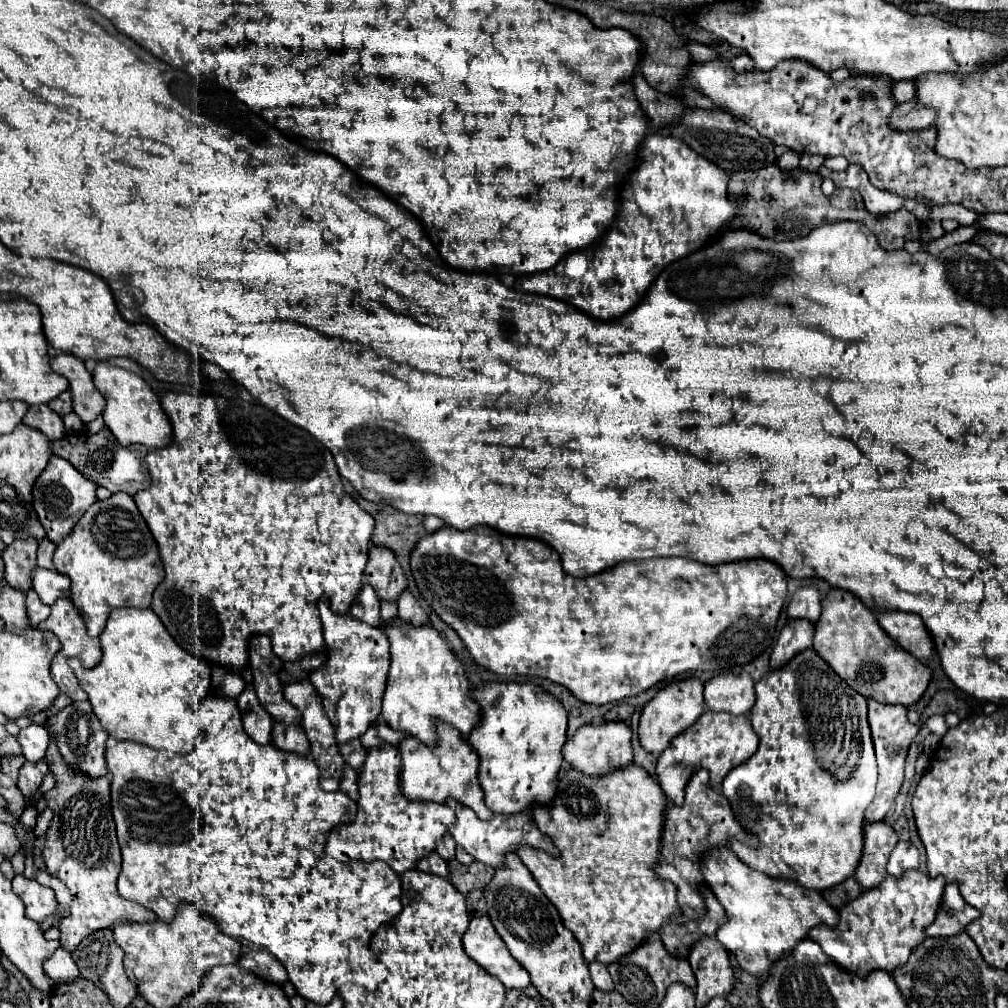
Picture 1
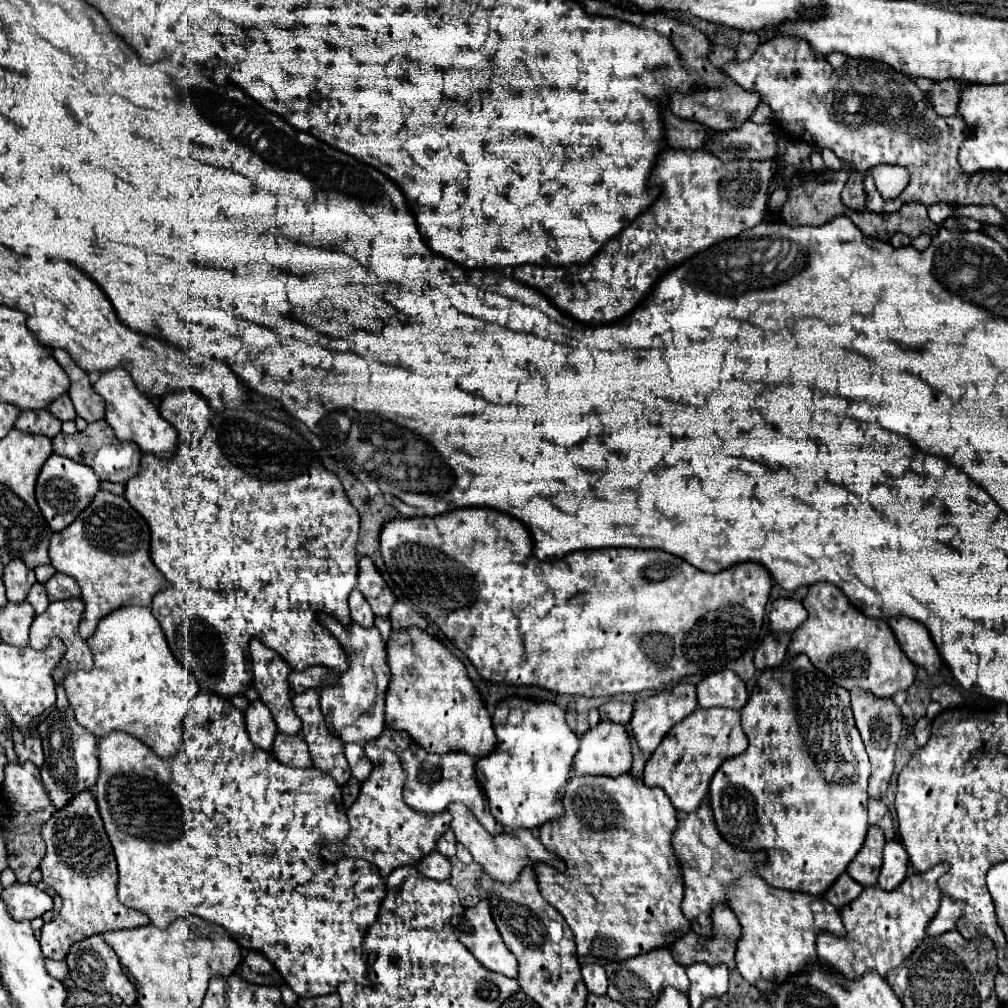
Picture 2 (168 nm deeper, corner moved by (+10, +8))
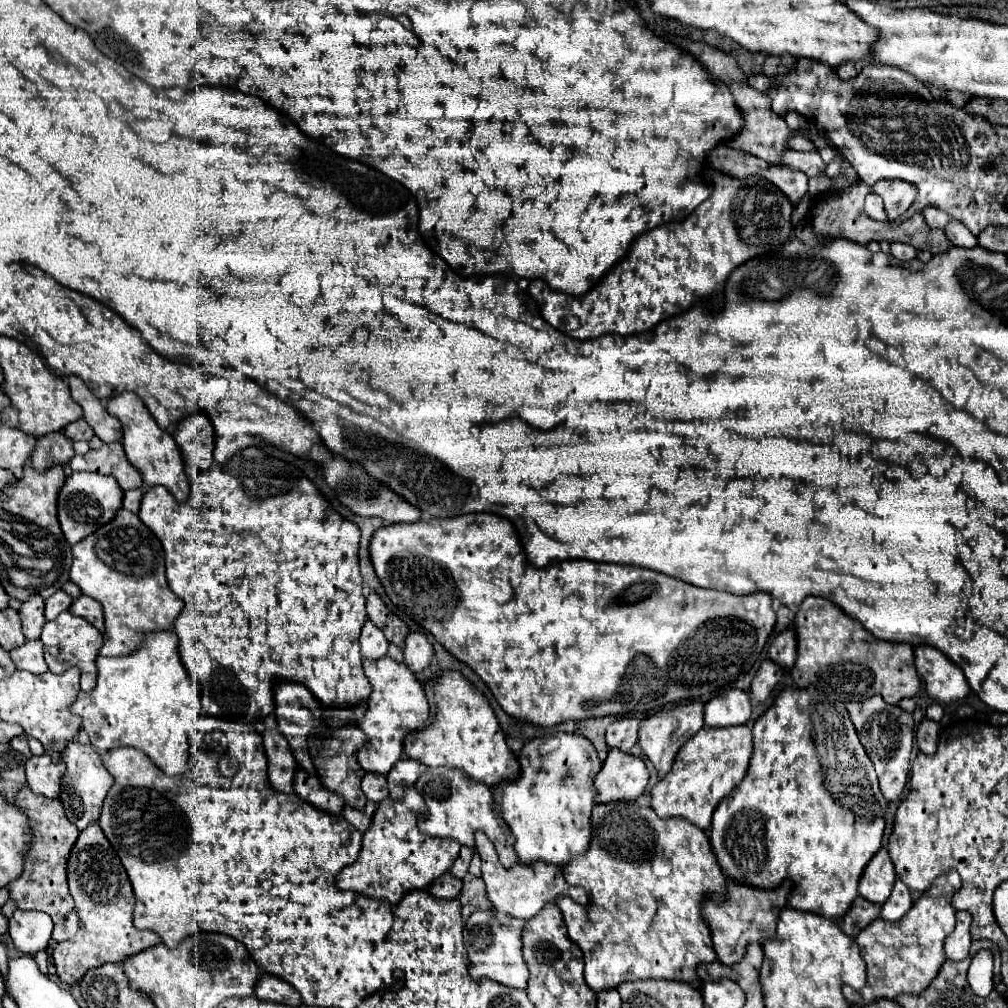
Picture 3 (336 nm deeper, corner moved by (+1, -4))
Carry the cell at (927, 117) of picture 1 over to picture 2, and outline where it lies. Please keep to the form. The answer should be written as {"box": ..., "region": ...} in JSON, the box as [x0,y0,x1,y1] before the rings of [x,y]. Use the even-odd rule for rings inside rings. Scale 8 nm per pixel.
{"box":[928,79,960,115],"region":[[[948,79],[948,81],[938,81],[932,85],[928,93],[928,101],[940,115],[956,115],[958,109],[958,99],[960,99],[960,83]]]}

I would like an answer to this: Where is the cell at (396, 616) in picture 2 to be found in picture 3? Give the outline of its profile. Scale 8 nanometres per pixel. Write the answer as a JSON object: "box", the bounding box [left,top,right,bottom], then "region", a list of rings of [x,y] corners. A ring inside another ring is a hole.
{"box":[403,631,433,673],"region":[[[411,631],[405,639],[403,653],[405,653],[405,665],[413,673],[421,673],[433,657],[433,645],[423,631]]]}

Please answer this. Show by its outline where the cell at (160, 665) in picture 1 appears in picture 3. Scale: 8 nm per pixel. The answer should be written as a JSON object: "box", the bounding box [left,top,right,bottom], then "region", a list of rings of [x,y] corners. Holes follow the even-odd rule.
{"box":[71,631,201,775],"region":[[[153,631],[143,633],[143,641],[139,649],[123,657],[97,657],[97,685],[89,693],[79,693],[71,711],[81,717],[81,727],[87,731],[89,741],[97,751],[105,753],[113,747],[129,745],[141,749],[161,771],[167,775],[183,775],[189,761],[189,729],[197,715],[201,713],[201,697],[197,689],[197,681],[191,677],[177,653],[177,635],[173,631]]]}

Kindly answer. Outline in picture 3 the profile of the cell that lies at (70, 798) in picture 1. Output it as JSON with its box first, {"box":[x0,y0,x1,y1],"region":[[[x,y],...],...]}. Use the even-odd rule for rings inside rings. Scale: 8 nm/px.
{"box":[53,821,161,983],"region":[[[97,821],[79,833],[67,857],[67,883],[81,921],[75,939],[63,941],[53,949],[55,969],[63,983],[77,983],[91,967],[99,967],[103,963],[121,963],[129,955],[161,943],[157,933],[135,929],[131,921],[135,905],[131,883],[123,863],[119,861]]]}

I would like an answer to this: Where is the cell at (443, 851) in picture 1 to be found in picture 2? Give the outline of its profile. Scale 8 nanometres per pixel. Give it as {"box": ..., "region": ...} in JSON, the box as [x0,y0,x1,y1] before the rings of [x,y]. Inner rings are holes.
{"box":[438,829,456,857],"region":[[[448,829],[448,833],[444,833],[444,839],[440,839],[438,841],[438,853],[442,853],[444,857],[454,857],[456,855],[456,835],[454,835],[454,831],[452,829]]]}

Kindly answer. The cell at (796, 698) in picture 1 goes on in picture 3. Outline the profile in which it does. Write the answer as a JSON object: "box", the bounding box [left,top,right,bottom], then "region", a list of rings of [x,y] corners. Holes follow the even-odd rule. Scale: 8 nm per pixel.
{"box":[711,685,887,919],"region":[[[791,685],[791,687],[781,689],[775,703],[755,721],[753,743],[755,743],[755,749],[753,749],[751,765],[749,765],[745,779],[737,785],[737,789],[733,789],[733,793],[729,793],[729,797],[725,797],[725,801],[721,801],[721,805],[713,813],[711,845],[713,845],[713,851],[717,855],[717,861],[729,877],[735,877],[739,881],[745,881],[747,885],[761,887],[761,889],[777,887],[783,879],[791,879],[793,893],[789,895],[789,907],[795,907],[799,911],[821,913],[823,917],[829,917],[829,919],[839,919],[841,915],[845,915],[849,911],[853,899],[857,897],[857,883],[859,883],[859,877],[861,877],[865,865],[881,849],[881,837],[883,837],[885,813],[887,813],[887,801],[879,791],[873,763],[857,737],[857,729],[855,729],[853,721],[849,721],[849,711],[845,709],[843,701],[833,699],[831,695],[827,695],[815,687],[801,689],[801,687]]]}

